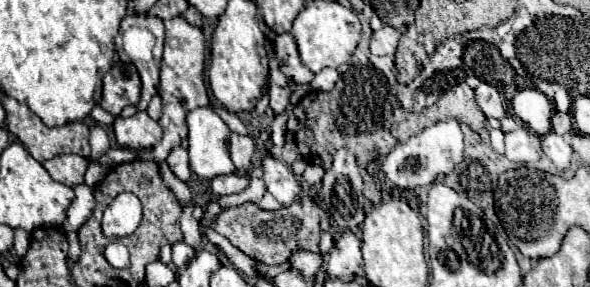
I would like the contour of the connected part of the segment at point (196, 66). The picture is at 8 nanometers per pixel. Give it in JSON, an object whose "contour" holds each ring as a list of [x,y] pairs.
{"contour":[[[183,16],[167,20],[165,22],[165,52],[161,60],[161,84],[159,84],[159,96],[163,98],[163,116],[159,120],[163,128],[163,140],[149,150],[141,150],[139,158],[153,160],[153,162],[165,160],[167,154],[173,148],[181,146],[181,142],[187,138],[187,122],[185,122],[187,112],[199,106],[209,106],[203,64],[205,64],[203,32],[191,26]]]}

